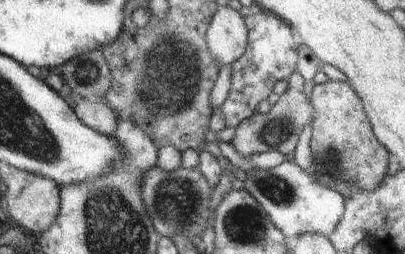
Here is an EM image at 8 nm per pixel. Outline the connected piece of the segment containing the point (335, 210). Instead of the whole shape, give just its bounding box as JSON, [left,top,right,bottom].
[244,160,344,238]

